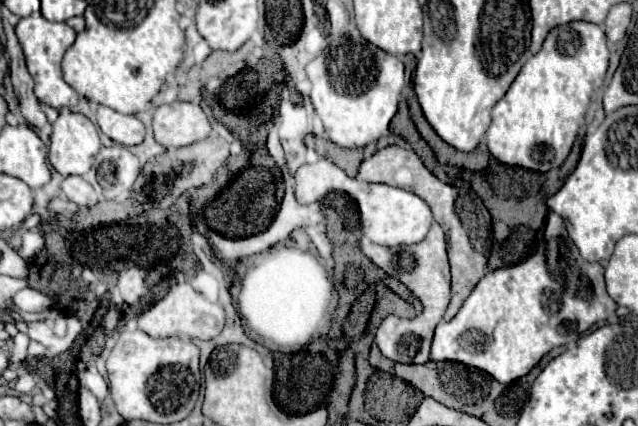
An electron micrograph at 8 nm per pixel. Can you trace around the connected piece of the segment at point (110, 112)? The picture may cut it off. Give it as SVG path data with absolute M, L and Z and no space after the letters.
M111 107L97 109L101 131L119 145L139 145L145 137L145 125L135 115L123 115Z

